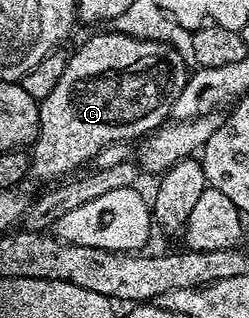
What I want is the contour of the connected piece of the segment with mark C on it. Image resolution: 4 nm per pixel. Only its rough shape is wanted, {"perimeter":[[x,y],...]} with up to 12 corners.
{"perimeter":[[95,35],[39,103],[33,179],[159,130],[187,78],[167,43]]}

